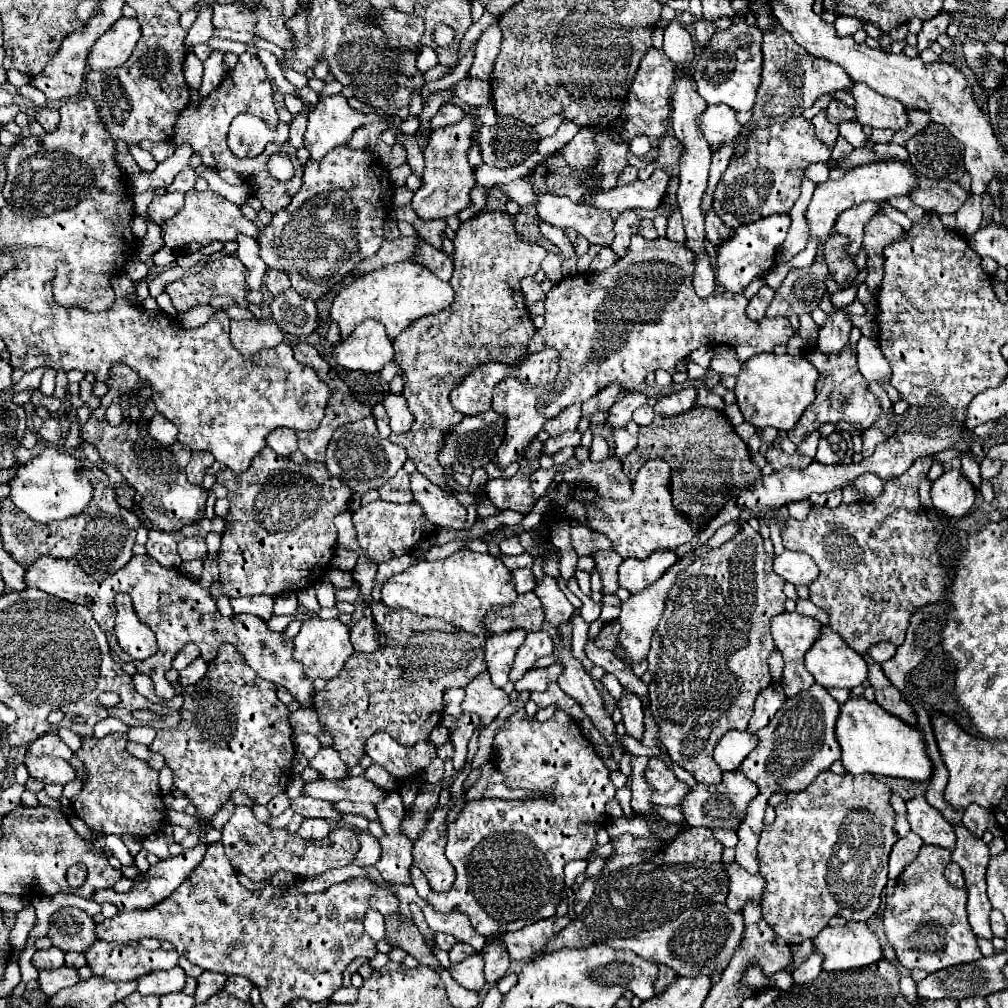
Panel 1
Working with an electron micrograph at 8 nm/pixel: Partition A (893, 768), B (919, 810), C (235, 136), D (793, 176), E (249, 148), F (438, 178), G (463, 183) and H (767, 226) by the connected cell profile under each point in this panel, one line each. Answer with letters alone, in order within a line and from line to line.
A
B
C E
D
F G
H

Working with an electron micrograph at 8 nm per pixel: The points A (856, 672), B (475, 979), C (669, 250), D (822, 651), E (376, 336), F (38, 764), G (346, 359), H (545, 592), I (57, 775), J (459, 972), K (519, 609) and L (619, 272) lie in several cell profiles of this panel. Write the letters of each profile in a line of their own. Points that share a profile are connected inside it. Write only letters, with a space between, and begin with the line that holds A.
A D
B J
C L
E G
F I
H
K

